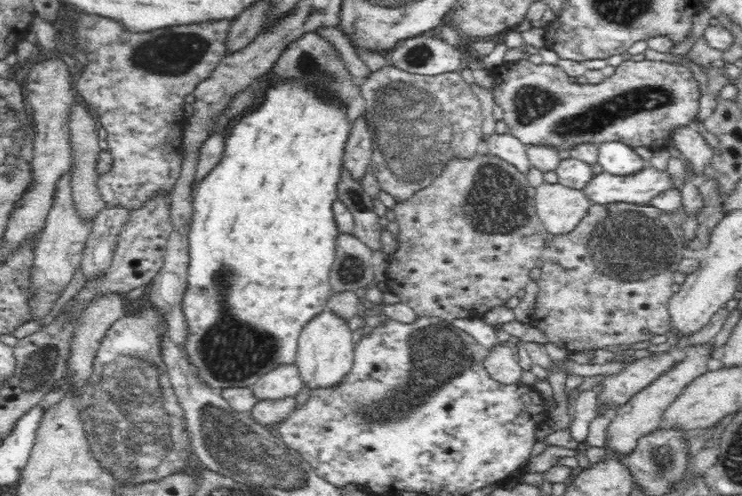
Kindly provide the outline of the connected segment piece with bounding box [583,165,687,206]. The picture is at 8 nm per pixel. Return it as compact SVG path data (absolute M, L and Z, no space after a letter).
M645 165L628 176L614 176L606 172L596 174L586 186L584 194L594 203L628 203L647 205L658 194L681 189L686 179L676 179L667 170L656 170Z

